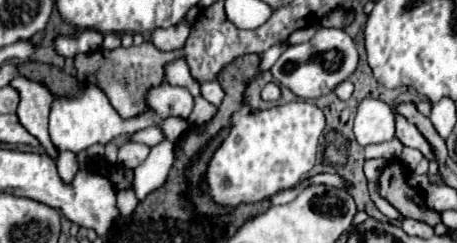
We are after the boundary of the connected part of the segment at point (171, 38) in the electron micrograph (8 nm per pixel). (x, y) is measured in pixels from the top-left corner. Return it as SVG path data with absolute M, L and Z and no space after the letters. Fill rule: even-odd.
M181 21L167 29L155 29L151 43L161 51L173 51L173 49L179 49L181 45L185 45L187 37L189 37L189 25L187 25L187 21Z

